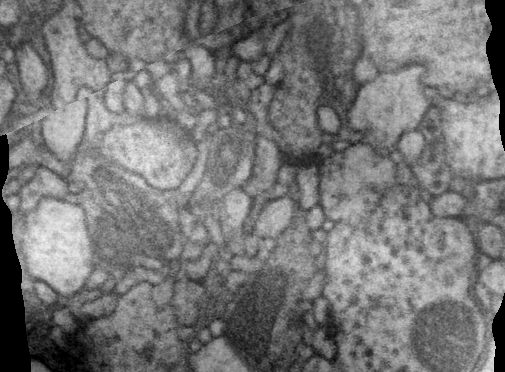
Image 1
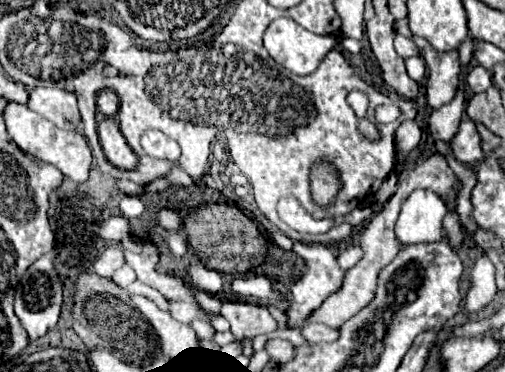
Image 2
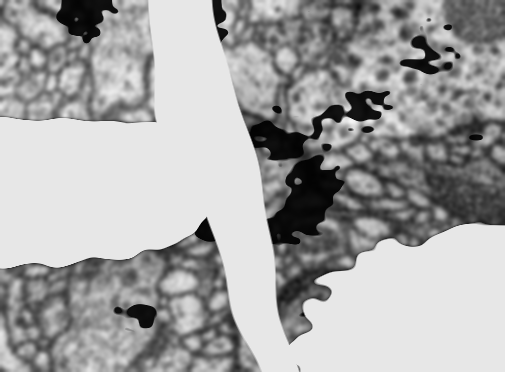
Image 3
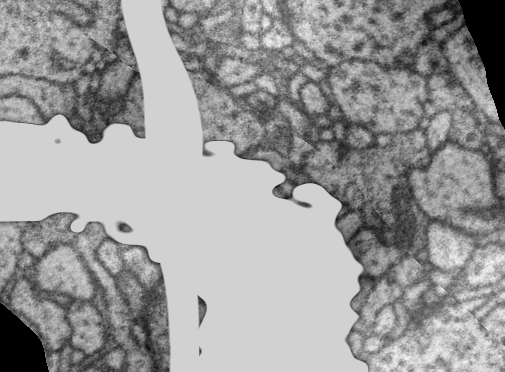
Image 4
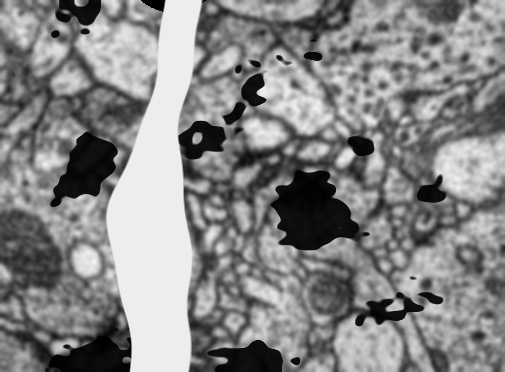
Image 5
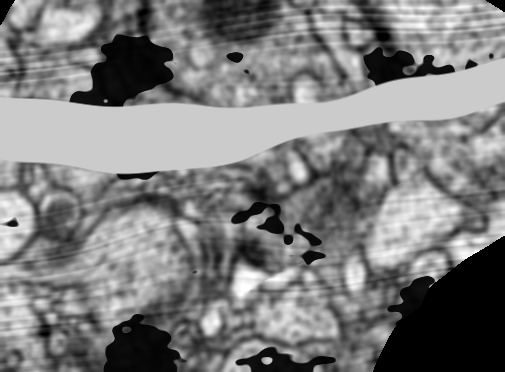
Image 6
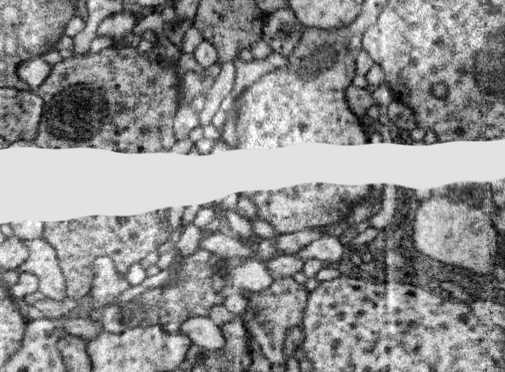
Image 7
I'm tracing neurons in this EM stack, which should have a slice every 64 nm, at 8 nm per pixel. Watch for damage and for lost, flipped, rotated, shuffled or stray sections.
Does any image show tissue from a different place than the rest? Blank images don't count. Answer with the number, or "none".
2

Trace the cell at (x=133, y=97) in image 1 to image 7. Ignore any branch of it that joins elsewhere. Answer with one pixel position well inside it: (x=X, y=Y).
(x=206, y=52)

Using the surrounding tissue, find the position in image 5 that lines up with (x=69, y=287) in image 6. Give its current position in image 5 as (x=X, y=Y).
(x=369, y=247)

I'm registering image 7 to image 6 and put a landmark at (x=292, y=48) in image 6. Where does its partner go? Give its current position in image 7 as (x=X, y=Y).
(x=77, y=241)

